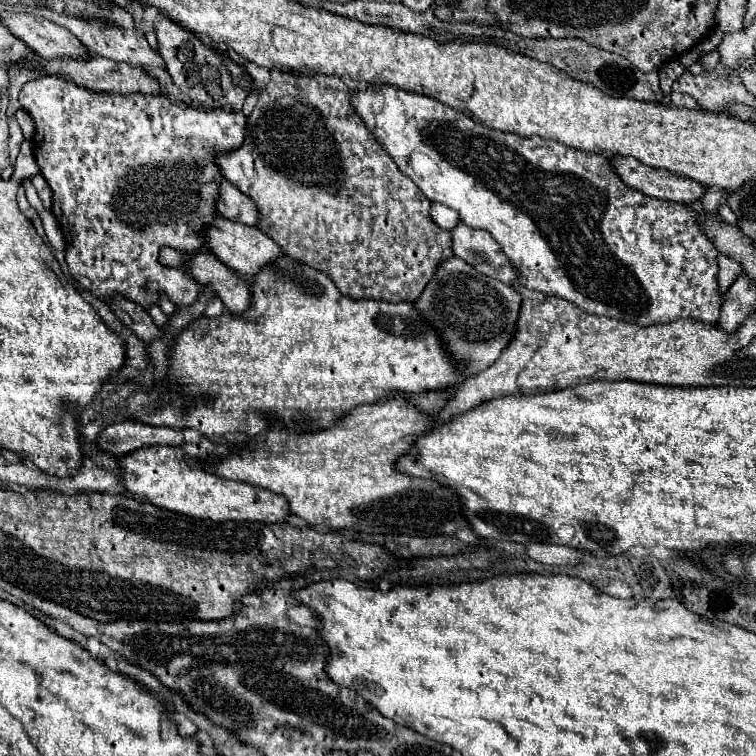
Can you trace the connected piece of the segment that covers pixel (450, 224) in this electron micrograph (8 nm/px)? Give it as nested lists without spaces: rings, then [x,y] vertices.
[[[434,203],[434,205],[432,205],[432,219],[434,219],[442,229],[454,229],[454,227],[460,223],[460,215],[458,215],[454,209],[450,209],[450,207],[442,205],[442,203]]]

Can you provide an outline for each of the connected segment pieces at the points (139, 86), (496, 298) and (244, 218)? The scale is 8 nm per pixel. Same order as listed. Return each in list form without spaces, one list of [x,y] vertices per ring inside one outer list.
[[[94,55],[94,61],[48,61],[44,65],[44,69],[48,73],[66,73],[66,77],[70,77],[70,81],[78,81],[78,85],[86,85],[86,89],[94,89],[94,91],[102,91],[102,93],[118,93],[118,95],[126,95],[126,93],[142,93],[142,95],[160,95],[160,83],[156,77],[152,77],[150,73],[146,73],[142,67],[124,63],[124,61],[112,61],[112,59],[104,59]]]
[[[452,257],[440,265],[422,297],[414,301],[418,313],[430,325],[438,327],[448,353],[452,353],[462,363],[464,377],[490,367],[498,359],[500,351],[508,345],[514,333],[522,301],[522,297],[512,287],[481,272],[476,276],[475,271],[466,260]]]
[[[226,179],[220,183],[218,213],[230,221],[240,221],[246,225],[256,225],[260,221],[256,203]]]

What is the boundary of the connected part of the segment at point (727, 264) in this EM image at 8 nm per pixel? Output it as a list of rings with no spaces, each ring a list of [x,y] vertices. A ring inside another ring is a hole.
[[[724,253],[718,255],[718,263],[720,263],[720,273],[718,273],[720,293],[726,293],[728,287],[734,283],[734,279],[742,273],[742,265],[736,259],[732,259],[732,257],[724,255]]]

